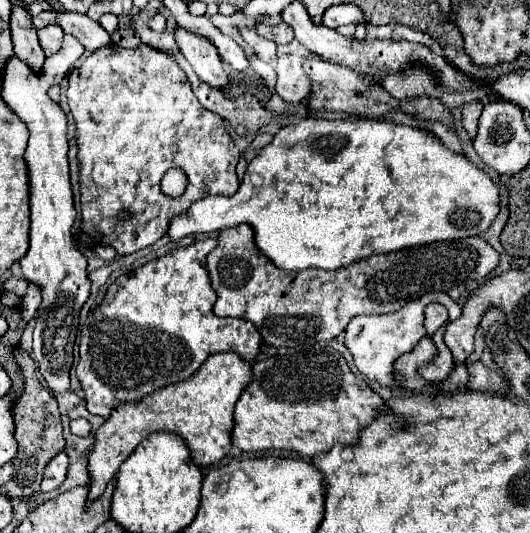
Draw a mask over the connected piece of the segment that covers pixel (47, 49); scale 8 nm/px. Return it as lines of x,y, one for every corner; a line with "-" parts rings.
50,24
50,26
44,26
44,28
38,30
38,38
40,38
40,44
42,44
44,54
46,56
52,56
62,46
64,30
58,24

